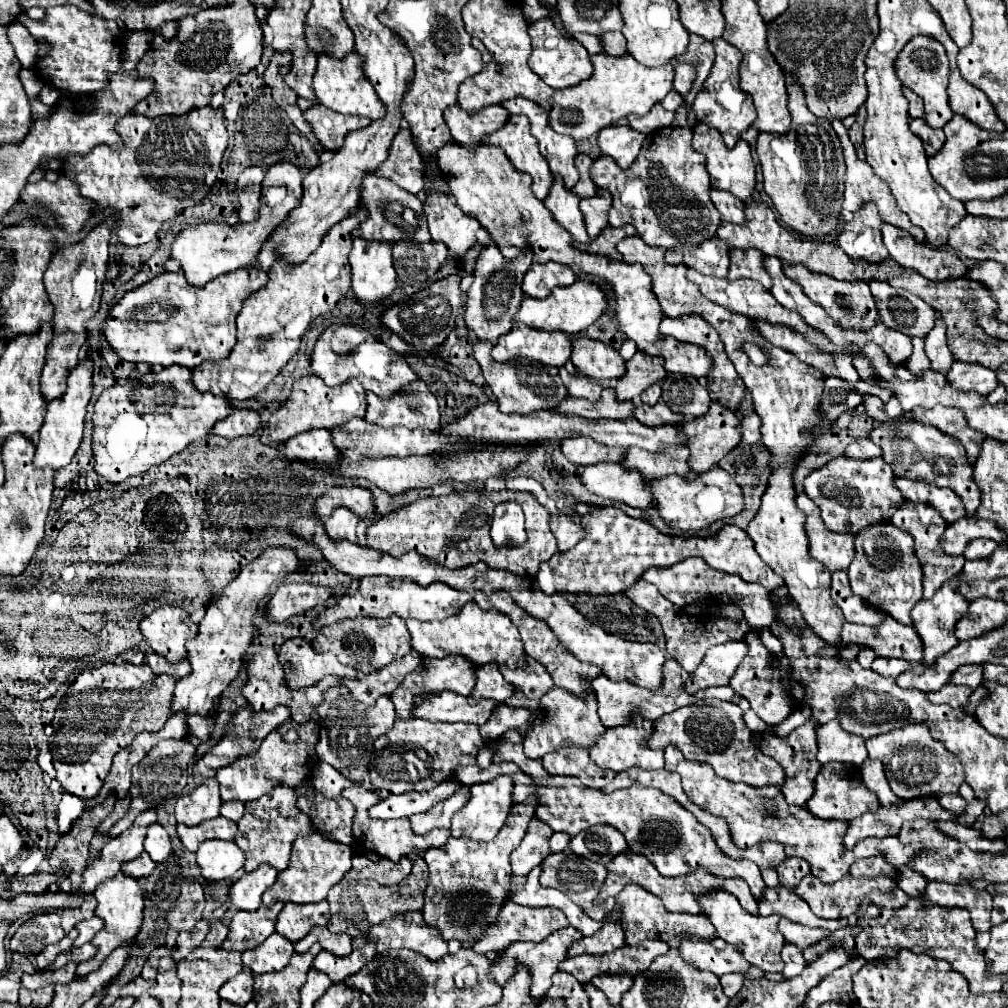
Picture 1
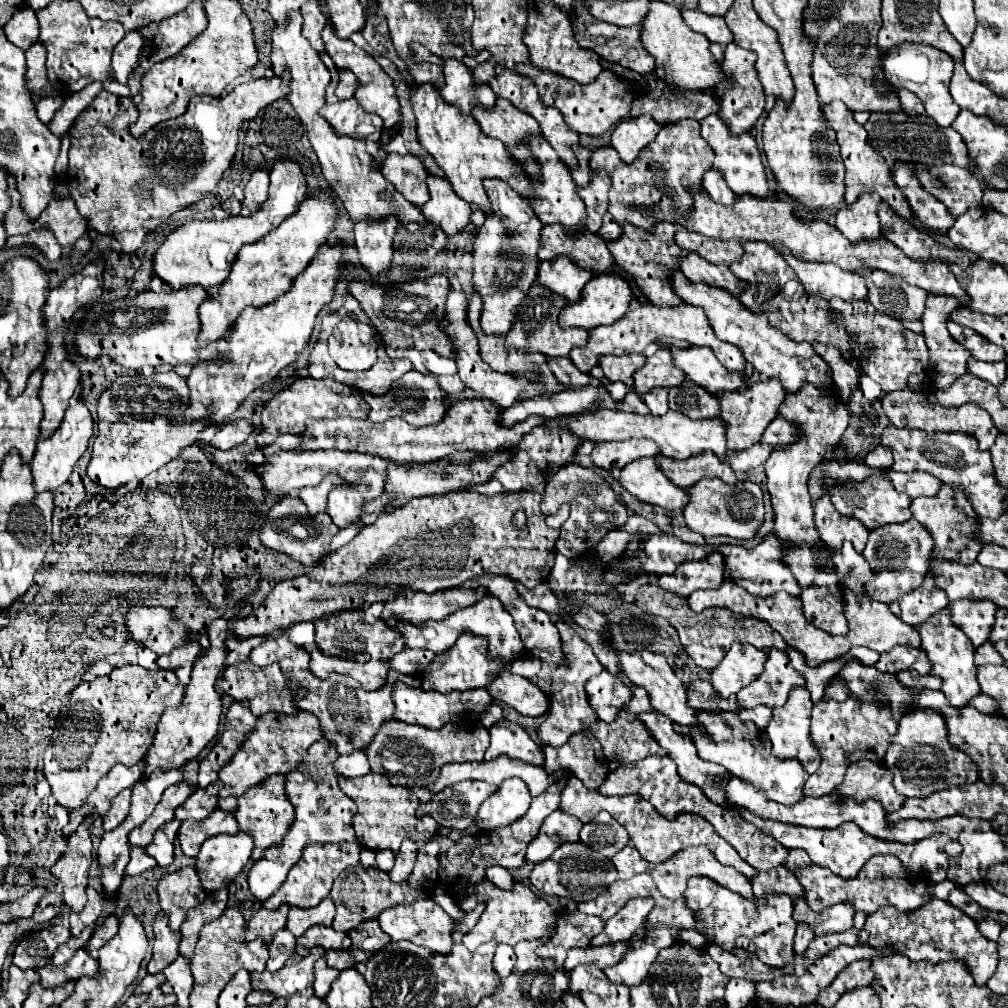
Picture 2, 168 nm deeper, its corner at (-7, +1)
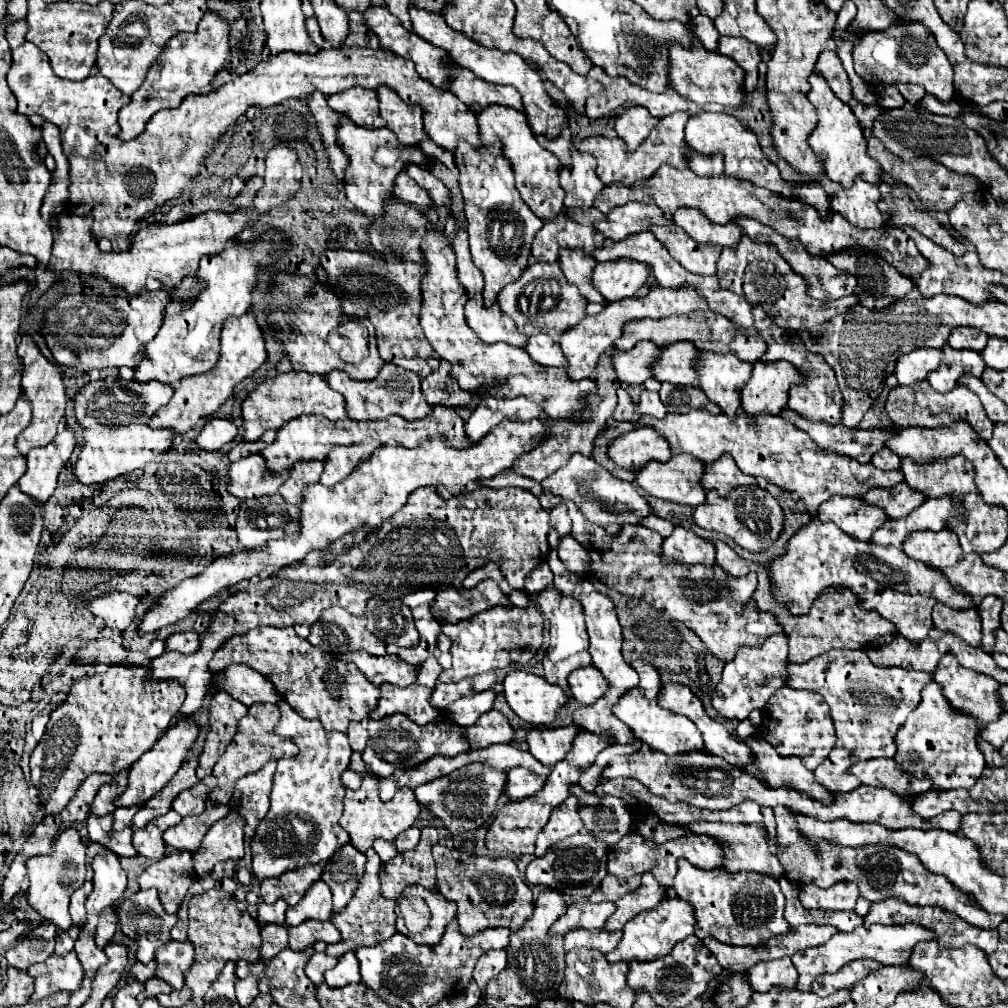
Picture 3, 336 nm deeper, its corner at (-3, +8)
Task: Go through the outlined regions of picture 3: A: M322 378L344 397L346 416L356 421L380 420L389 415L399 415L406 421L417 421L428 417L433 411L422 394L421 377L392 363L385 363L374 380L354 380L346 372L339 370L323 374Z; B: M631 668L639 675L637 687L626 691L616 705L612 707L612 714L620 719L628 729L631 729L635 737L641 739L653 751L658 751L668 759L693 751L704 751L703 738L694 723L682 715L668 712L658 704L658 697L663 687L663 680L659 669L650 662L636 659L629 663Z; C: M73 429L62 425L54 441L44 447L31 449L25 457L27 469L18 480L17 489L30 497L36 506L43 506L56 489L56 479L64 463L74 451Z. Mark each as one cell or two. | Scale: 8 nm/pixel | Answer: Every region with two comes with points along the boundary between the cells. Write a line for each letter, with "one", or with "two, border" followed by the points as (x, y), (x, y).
A: one
B: one
C: one

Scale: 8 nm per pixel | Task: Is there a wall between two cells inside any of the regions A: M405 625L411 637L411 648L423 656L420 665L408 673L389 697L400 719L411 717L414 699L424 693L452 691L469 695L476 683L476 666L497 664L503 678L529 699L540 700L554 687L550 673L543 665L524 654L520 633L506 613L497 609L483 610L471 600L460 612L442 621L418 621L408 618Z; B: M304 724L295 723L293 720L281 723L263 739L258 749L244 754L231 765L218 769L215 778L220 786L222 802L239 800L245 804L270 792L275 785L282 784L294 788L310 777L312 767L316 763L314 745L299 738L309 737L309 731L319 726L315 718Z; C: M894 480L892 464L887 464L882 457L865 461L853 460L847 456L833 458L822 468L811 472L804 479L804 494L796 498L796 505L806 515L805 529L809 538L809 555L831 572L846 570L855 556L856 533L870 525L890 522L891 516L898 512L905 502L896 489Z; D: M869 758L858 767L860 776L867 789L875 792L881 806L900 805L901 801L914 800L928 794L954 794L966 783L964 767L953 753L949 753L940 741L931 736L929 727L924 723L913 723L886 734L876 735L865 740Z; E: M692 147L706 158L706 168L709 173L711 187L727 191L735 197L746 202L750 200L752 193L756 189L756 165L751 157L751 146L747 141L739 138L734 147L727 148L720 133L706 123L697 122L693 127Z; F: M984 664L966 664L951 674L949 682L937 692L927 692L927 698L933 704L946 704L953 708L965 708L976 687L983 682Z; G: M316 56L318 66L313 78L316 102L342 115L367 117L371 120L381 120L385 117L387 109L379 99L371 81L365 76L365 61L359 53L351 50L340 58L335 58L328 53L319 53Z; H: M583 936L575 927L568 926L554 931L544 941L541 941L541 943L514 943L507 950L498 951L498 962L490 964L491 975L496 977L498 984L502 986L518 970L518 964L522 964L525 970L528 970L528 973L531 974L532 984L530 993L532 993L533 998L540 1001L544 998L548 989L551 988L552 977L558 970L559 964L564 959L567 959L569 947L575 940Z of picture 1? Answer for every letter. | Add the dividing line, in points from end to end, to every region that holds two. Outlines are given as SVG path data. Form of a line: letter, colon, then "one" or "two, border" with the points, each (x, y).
A: two, border (423, 657), (440, 658), (450, 654), (460, 654), (476, 665)
B: one
C: two, border (804, 494), (814, 502), (820, 511), (822, 521), (829, 529), (850, 532), (855, 536)
D: two, border (869, 758), (877, 759), (881, 762), (889, 788), (901, 800)
E: one
F: two, border (948, 683), (967, 684), (974, 689)
G: one
H: one

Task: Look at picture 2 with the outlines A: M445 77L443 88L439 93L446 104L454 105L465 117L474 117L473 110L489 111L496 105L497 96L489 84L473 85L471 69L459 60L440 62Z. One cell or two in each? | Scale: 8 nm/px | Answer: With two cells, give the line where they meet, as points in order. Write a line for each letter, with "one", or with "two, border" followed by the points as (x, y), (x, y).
A: one

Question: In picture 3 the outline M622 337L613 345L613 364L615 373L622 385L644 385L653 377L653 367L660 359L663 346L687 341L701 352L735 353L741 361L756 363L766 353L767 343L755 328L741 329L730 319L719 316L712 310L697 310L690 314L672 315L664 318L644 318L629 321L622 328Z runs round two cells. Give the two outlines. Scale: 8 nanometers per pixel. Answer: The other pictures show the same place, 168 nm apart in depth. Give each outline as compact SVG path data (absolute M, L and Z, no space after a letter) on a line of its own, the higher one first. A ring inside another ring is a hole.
M697 310L690 314L672 315L664 318L644 318L629 321L622 328L622 337L613 345L613 350L627 351L633 349L641 341L653 341L656 345L667 346L681 341L693 344L701 352L735 353L741 361L756 363L766 353L767 343L755 328L741 329L730 319L719 316L712 310Z
M641 341L627 351L613 350L615 373L622 385L644 385L653 377L653 367L660 359L663 346L653 341Z

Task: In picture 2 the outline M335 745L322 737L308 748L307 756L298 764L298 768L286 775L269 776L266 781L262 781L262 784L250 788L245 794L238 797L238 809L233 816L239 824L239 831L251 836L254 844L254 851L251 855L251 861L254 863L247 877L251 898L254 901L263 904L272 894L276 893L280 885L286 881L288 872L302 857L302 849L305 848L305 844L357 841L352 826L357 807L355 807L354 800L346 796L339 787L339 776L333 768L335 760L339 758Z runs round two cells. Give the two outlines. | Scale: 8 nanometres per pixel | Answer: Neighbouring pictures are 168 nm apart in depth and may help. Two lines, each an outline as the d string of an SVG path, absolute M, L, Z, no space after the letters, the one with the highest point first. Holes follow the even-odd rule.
M322 737L308 748L307 756L298 764L298 768L285 775L287 799L290 799L295 810L294 824L286 832L282 844L267 848L262 858L249 869L247 884L254 901L263 904L276 893L280 885L286 881L288 872L302 857L305 844L357 841L352 826L357 807L354 800L346 796L339 787L339 776L333 768L335 760L339 758L335 745Z
M285 775L269 776L266 781L262 781L262 784L250 788L245 794L238 797L238 809L233 816L239 824L239 831L251 836L254 844L251 861L254 863L262 858L267 848L282 844L286 832L294 824L295 810L290 803L290 799L287 799L285 784Z

